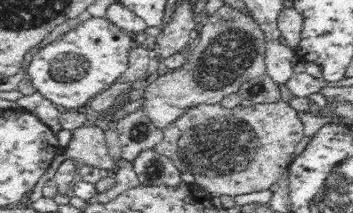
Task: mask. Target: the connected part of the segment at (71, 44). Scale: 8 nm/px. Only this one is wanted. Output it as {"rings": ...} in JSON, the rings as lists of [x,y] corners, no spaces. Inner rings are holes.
{"rings":[[[93,17],[57,37],[32,55],[26,71],[35,92],[55,105],[77,110],[97,94],[107,91],[127,69],[131,34],[119,29],[105,17]]]}

